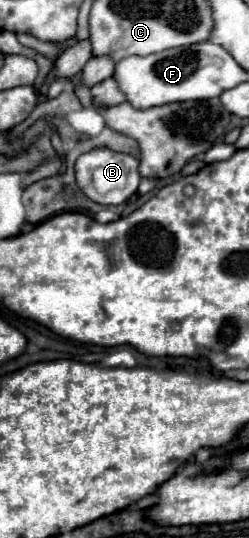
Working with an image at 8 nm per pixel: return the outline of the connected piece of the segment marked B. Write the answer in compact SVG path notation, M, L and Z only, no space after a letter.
M94 148L90 152L84 152L76 160L76 184L78 188L94 202L102 206L116 206L126 200L130 200L132 194L136 194L140 184L140 172L138 172L138 160L130 154L116 152L110 148Z

